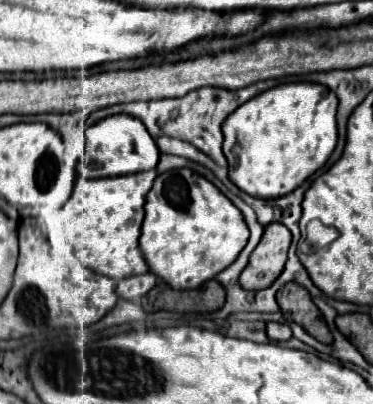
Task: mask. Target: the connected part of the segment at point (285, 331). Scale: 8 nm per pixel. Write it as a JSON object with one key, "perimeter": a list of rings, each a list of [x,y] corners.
{"perimeter":[[[269,322],[267,324],[267,336],[275,342],[287,342],[293,334],[291,334],[291,328],[289,324],[275,324],[275,322]]]}

